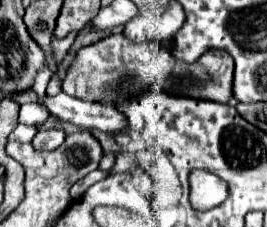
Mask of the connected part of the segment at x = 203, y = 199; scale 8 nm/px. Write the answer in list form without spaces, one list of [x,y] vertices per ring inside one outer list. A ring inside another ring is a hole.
[[[195,170],[189,176],[189,182],[191,182],[191,206],[197,210],[209,210],[213,206],[219,206],[227,196],[227,184],[207,170]]]

